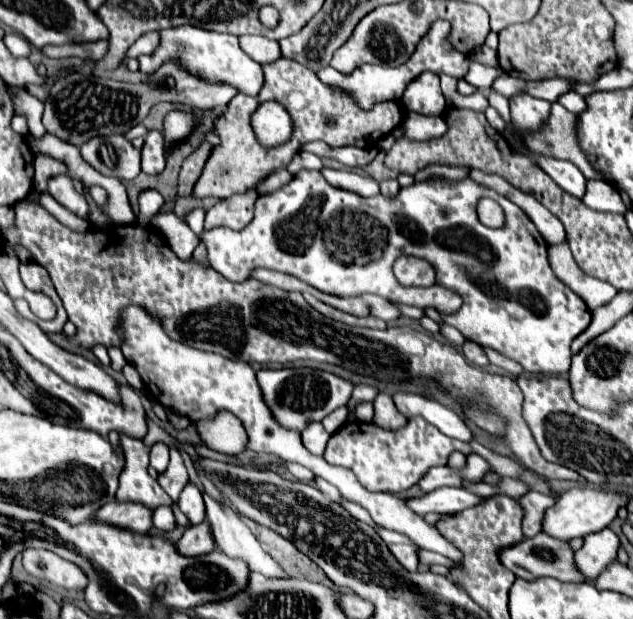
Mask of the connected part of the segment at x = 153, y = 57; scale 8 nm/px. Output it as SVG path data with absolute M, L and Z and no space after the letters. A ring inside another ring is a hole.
M177 26L177 28L167 28L159 32L161 40L155 52L139 56L141 72L151 74L163 60L169 58L179 58L189 72L195 72L195 76L203 76L203 80L215 80L215 82L225 82L225 84L235 84L239 92L243 94L257 94L257 90L263 86L263 68L255 60L251 60L239 46L239 38L233 34L221 34L213 30L203 30L195 26Z

